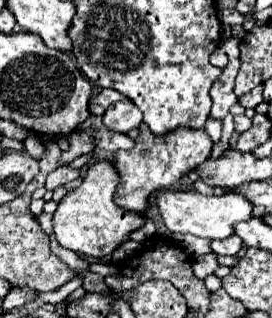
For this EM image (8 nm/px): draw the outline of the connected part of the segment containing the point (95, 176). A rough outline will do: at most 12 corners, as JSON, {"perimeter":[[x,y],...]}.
{"perimeter":[[97,162],[53,214],[63,248],[107,258],[145,224]]}

